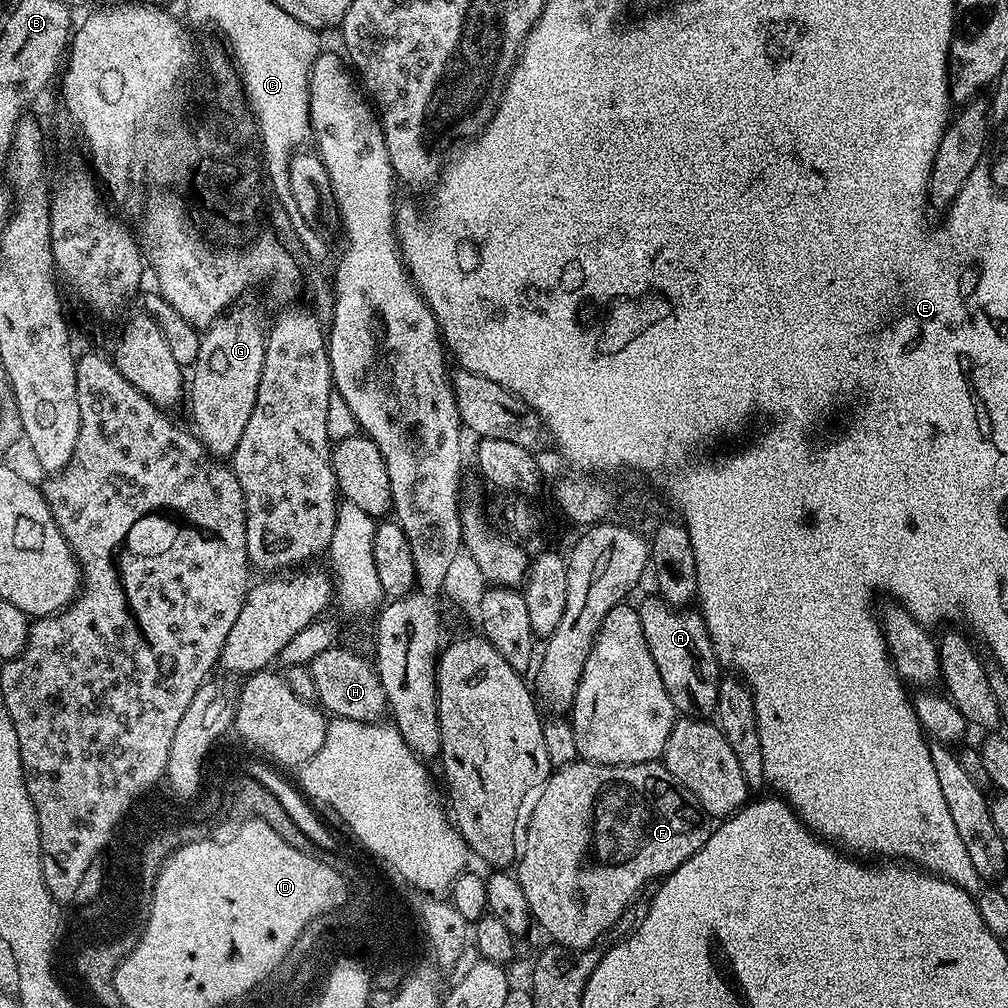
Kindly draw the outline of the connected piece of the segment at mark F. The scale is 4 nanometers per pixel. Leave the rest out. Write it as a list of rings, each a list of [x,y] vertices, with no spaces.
[[[577,758],[572,764],[564,768],[557,768],[543,788],[539,789],[535,797],[536,805],[532,808],[532,813],[528,816],[528,829],[522,832],[522,847],[518,852],[518,863],[514,868],[514,875],[520,879],[522,890],[526,893],[526,902],[532,911],[533,921],[537,925],[544,927],[544,932],[549,936],[549,941],[555,942],[561,948],[569,950],[579,950],[581,948],[591,948],[599,945],[600,935],[611,933],[612,927],[620,921],[621,916],[629,911],[628,903],[639,894],[644,888],[647,880],[653,882],[670,875],[686,858],[698,854],[698,850],[708,840],[710,831],[709,821],[706,819],[703,810],[696,803],[694,794],[666,770],[663,762],[653,762],[651,764],[595,764],[589,760]]]

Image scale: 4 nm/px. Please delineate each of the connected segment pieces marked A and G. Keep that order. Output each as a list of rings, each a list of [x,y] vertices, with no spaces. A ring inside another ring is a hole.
[[[661,598],[653,599],[638,604],[638,611],[642,618],[642,634],[646,634],[646,646],[650,646],[654,666],[658,666],[658,674],[662,674],[662,686],[666,686],[666,694],[670,694],[670,702],[674,702],[681,717],[711,717],[718,702],[722,665],[714,654],[706,622],[699,611],[672,607]]]
[[[244,303],[233,305],[203,331],[190,374],[192,426],[214,458],[228,458],[224,456],[234,453],[243,438],[245,441],[265,364],[268,322],[256,305]]]

